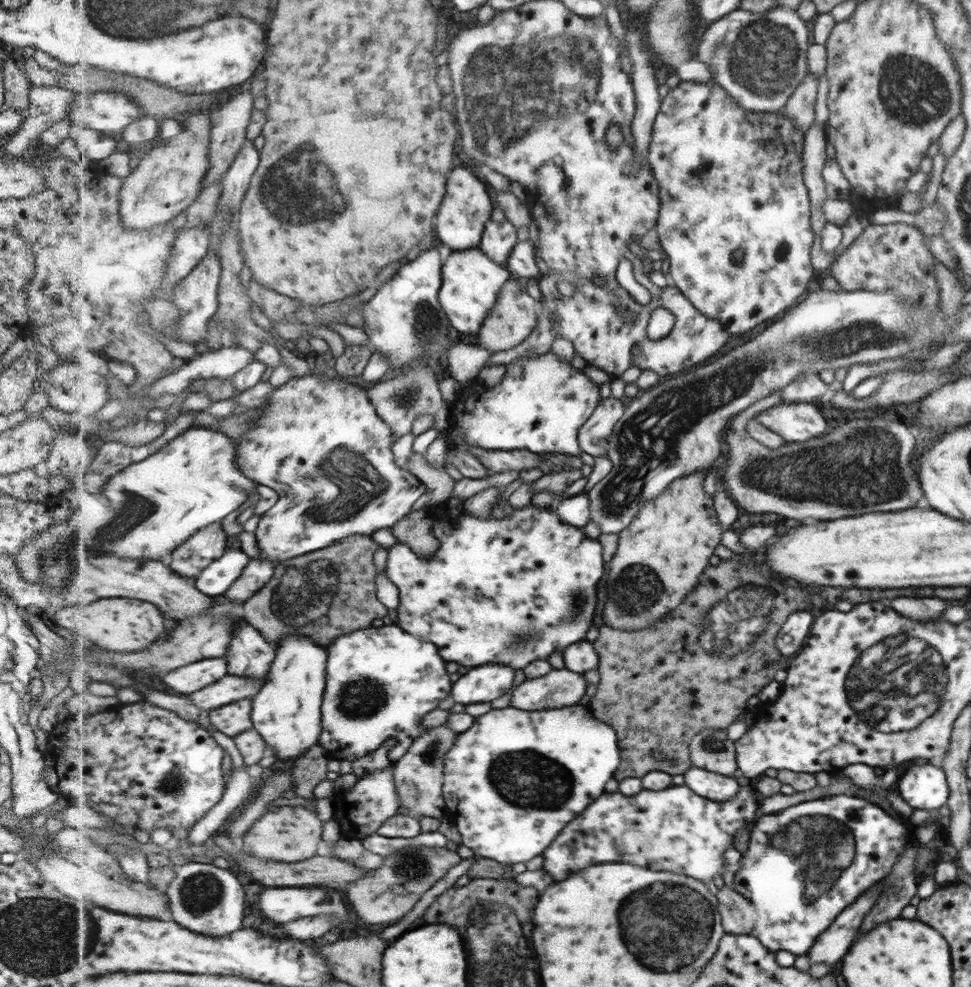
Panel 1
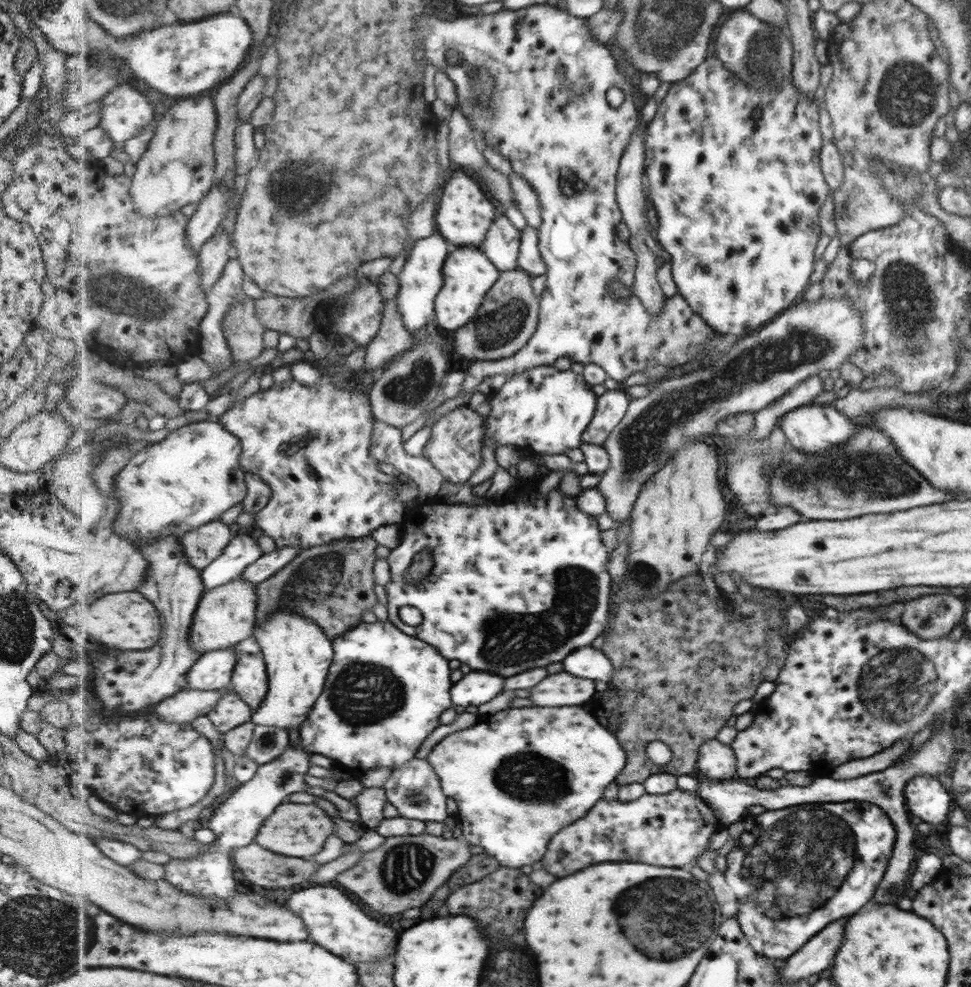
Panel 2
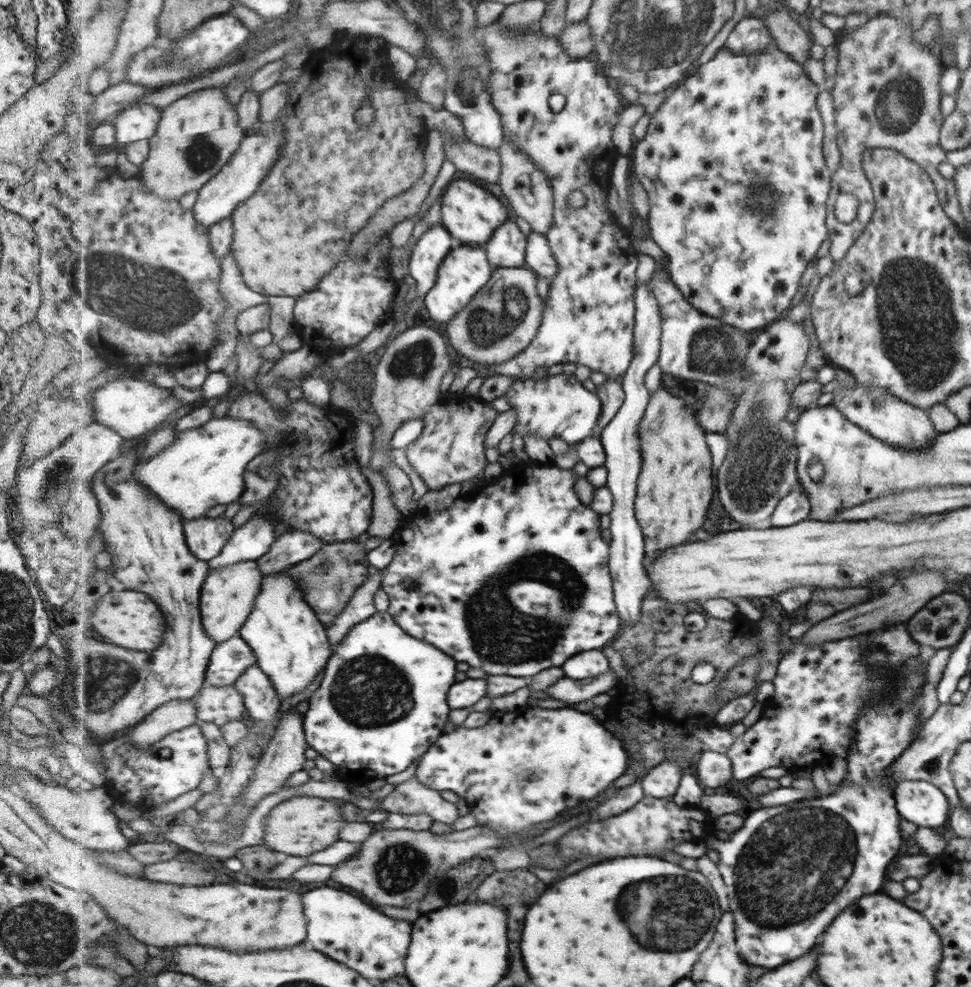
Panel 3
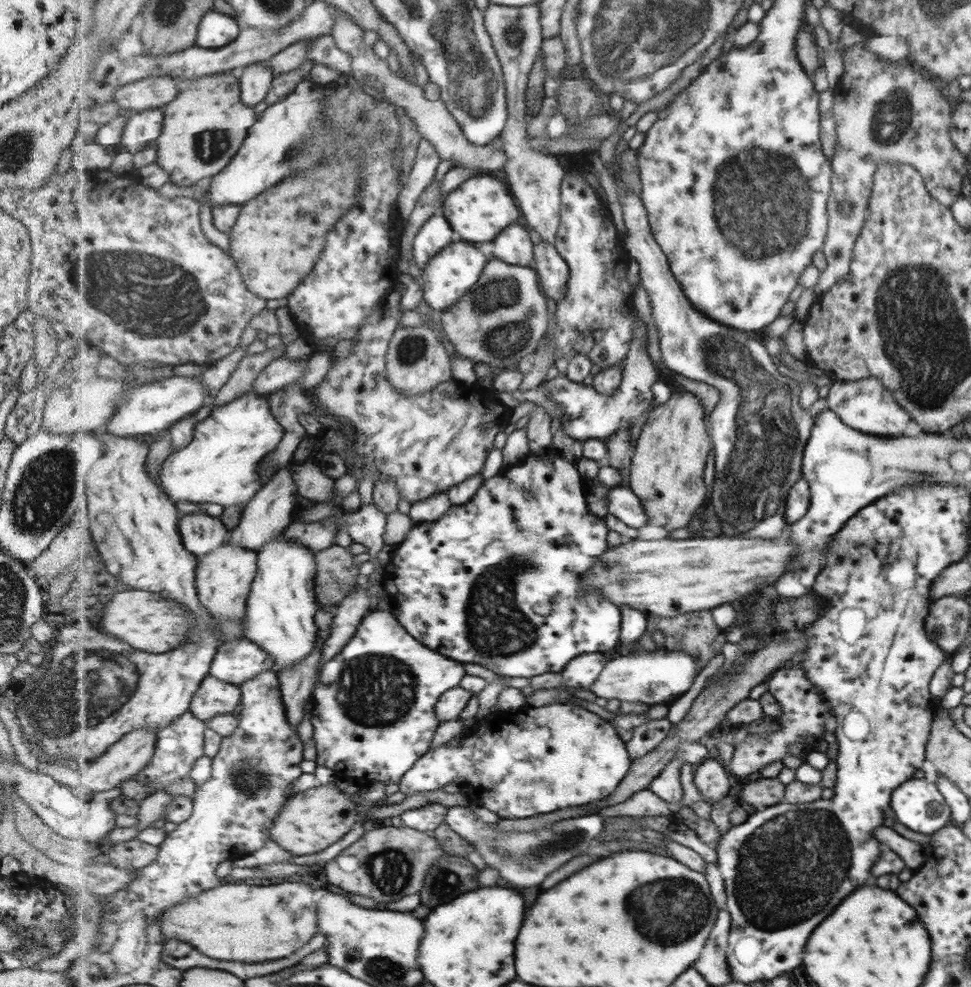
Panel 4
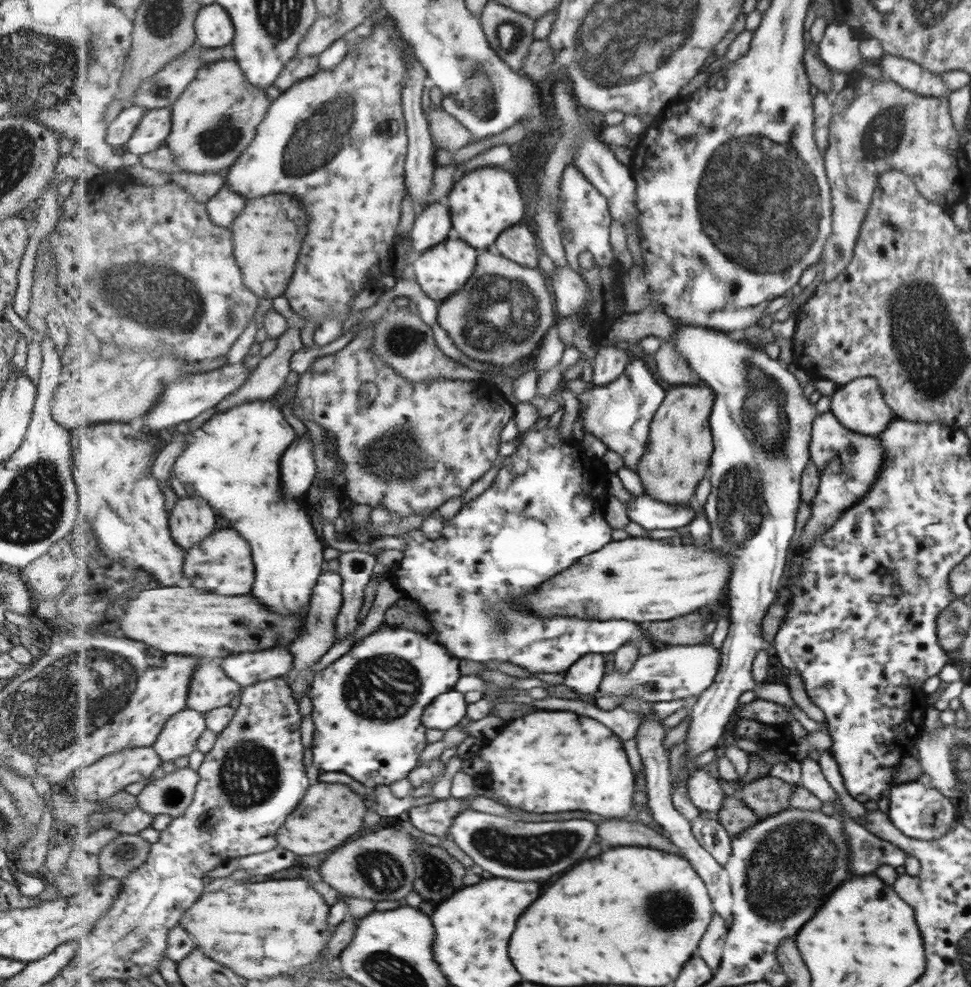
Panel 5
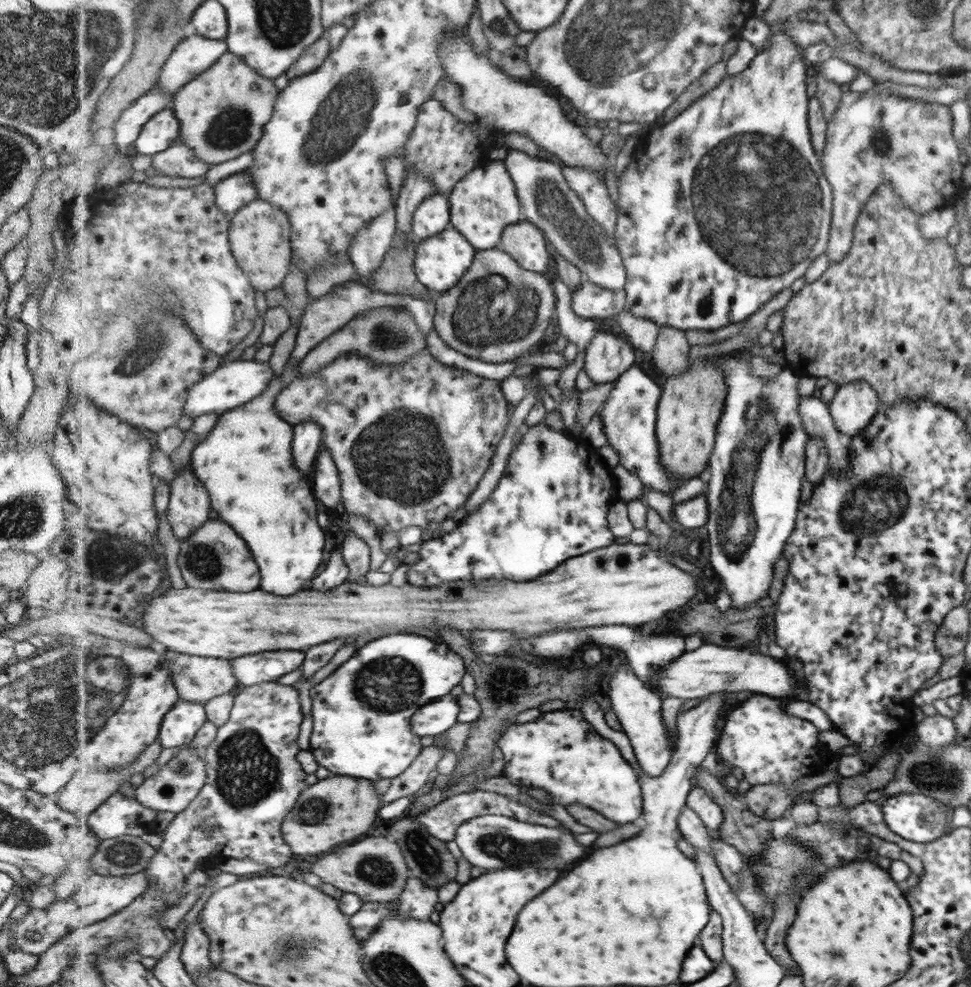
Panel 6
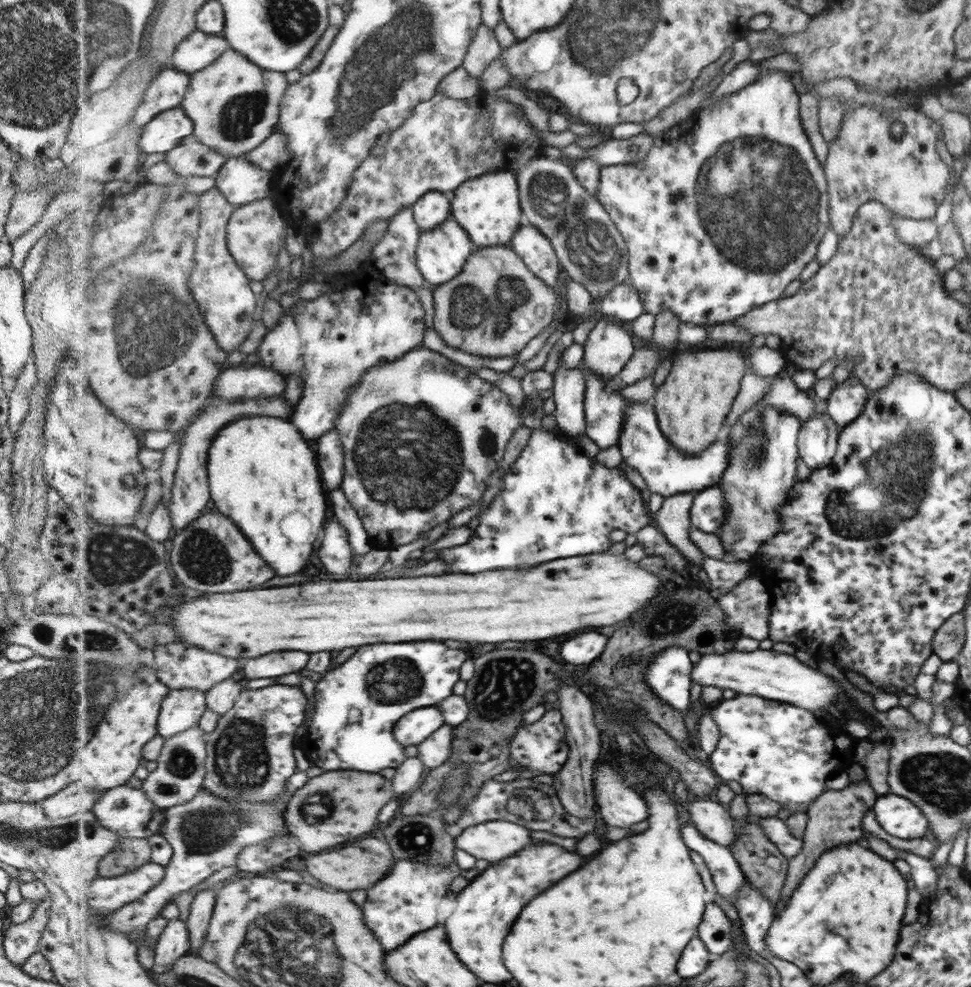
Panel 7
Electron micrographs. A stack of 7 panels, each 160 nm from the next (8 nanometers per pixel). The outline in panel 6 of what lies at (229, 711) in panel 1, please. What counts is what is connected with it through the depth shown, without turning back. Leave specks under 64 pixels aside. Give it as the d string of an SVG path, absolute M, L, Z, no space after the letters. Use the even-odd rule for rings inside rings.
M167 651L180 698L206 704L209 699L231 692L238 678L229 659L198 657Z

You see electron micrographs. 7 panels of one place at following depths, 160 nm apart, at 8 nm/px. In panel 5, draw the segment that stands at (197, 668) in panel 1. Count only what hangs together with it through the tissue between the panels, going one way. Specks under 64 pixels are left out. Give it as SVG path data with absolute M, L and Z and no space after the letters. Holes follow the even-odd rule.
M283 646L267 650L231 654L220 661L225 672L242 687L273 678L286 677L293 668L295 655Z

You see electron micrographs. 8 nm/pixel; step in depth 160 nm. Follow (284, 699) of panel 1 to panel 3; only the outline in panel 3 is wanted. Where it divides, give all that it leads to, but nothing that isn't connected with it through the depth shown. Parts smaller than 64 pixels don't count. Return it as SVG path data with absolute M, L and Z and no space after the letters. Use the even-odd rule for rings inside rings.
M287 567L264 575L263 589L240 636L256 654L258 665L272 679L282 700L303 693L325 670L333 656L327 626L315 616L315 608L308 602L307 592L296 581Z

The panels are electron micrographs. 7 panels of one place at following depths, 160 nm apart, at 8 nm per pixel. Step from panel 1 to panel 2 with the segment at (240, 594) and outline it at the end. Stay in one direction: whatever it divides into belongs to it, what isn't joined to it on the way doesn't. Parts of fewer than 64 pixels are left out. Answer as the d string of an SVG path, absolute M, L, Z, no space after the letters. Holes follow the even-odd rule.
M293 546L279 547L275 552L264 554L251 566L248 566L242 576L245 580L251 581L258 586L262 582L268 581L272 576L275 576L285 566L291 564L295 558L301 555L301 552L303 551L297 550Z

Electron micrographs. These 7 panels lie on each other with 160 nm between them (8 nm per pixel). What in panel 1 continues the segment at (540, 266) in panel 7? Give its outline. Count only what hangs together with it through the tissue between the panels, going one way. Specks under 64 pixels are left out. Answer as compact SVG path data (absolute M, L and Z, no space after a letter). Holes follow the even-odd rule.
M495 205L479 248L495 263L506 268L518 241L517 227L506 217L503 207Z

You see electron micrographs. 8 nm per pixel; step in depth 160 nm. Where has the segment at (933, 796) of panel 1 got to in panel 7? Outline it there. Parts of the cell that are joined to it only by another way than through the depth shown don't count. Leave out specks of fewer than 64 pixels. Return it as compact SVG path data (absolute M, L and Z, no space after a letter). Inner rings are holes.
M888 792L878 796L870 810L880 826L895 838L918 839L929 827L927 817L919 812L920 808L901 795Z

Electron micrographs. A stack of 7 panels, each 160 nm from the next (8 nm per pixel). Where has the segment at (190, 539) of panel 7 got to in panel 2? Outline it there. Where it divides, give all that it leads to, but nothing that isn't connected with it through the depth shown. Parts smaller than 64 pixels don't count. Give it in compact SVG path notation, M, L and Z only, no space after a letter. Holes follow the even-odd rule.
M243 576L223 586L205 590L192 624L193 648L205 654L221 649L231 649L249 637L253 637L257 625L258 605L257 585L245 580Z

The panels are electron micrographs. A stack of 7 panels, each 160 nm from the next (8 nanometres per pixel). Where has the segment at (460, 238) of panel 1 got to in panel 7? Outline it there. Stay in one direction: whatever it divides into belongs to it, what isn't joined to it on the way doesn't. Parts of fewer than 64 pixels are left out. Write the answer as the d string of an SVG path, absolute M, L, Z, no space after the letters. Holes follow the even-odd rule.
M513 171L489 172L464 182L455 191L452 198L452 216L479 246L510 244L521 226L521 200L519 200L519 183Z

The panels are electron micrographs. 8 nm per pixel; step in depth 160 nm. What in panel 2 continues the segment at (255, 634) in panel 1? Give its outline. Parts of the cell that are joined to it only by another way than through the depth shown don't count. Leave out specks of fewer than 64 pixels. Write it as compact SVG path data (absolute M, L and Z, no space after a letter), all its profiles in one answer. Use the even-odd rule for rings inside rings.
M249 637L235 646L238 663L231 688L255 710L261 708L269 690L268 665L257 639Z

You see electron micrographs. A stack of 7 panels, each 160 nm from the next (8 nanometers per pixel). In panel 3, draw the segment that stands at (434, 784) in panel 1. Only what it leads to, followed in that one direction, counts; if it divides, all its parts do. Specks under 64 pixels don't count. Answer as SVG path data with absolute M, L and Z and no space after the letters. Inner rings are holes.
M415 775L395 786L394 791L385 798L383 806L401 814L425 814L436 822L450 825L461 817L458 804L447 802L440 790L427 787Z

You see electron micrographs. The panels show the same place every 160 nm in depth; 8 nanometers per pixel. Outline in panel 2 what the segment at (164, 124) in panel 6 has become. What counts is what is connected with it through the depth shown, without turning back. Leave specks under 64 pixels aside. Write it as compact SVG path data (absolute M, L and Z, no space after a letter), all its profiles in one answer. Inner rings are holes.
M122 83L102 102L103 127L115 142L135 138L147 126L156 123L155 108L145 94Z

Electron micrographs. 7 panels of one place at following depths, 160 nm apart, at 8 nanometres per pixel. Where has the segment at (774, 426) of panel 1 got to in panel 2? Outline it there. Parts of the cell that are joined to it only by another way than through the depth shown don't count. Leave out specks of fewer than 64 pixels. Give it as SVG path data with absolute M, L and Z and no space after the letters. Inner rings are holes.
M830 404L803 405L783 414L775 425L779 425L790 448L803 450L805 454L821 454L842 442L847 442L858 428L851 423L849 417L832 408Z

